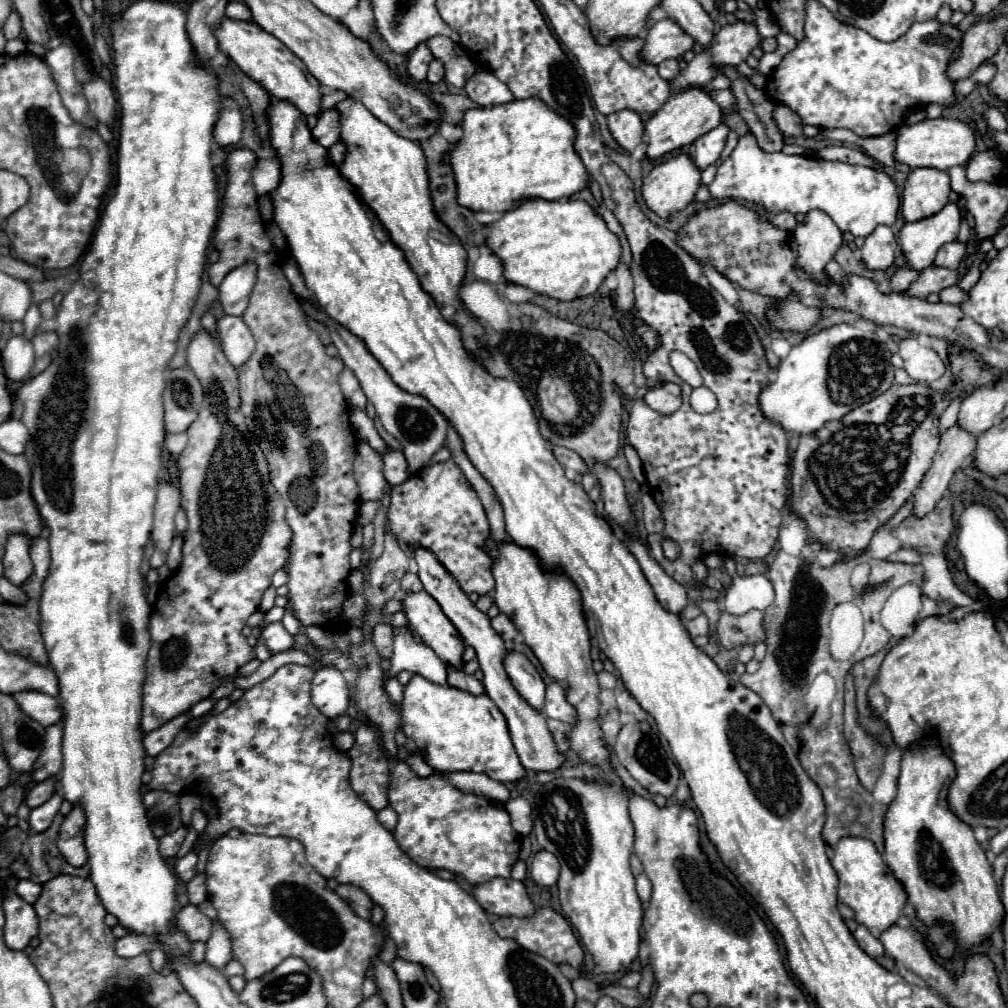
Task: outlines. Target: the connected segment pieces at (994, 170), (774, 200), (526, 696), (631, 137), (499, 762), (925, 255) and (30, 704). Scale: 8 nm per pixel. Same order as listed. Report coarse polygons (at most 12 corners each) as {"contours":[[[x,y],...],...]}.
{"contours":[[[997,150],[971,156],[965,166],[969,182],[995,182],[1003,174]],[[741,136],[709,184],[717,202],[821,210],[841,232],[893,226],[883,170],[767,154]],[[519,652],[505,656],[505,670],[535,710],[543,708],[545,684]],[[615,112],[607,126],[627,152],[643,140],[637,112]],[[413,676],[401,730],[439,772],[525,778],[489,696]],[[951,202],[897,234],[905,266],[929,268],[957,240],[961,212]],[[35,690],[13,696],[45,728],[63,718],[59,698]]]}

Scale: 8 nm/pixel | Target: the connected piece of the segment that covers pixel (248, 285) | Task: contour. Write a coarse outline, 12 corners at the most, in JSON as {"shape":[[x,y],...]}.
{"shape":[[241,264],[219,286],[225,314],[243,316],[257,266]]}

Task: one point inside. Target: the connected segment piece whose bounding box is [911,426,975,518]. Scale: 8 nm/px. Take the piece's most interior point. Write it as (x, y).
(954, 448)

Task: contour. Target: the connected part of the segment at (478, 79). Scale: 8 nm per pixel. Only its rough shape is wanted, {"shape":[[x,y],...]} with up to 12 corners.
{"shape":[[477,72],[465,94],[479,106],[507,104],[511,90],[491,72]]}

